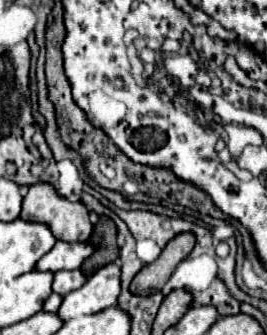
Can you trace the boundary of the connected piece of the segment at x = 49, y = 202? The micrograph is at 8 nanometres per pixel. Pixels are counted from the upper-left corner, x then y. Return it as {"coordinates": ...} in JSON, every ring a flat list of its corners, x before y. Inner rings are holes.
{"coordinates":[[39,182,29,186,25,198,23,198,23,210,19,214,19,218,23,220,31,220,31,222,45,222,51,226,51,232,57,240,65,240,65,242,81,242,81,240,89,240,91,232,93,232,93,224,89,222,89,210,83,202,71,202,65,196,61,196,53,184,49,182]]}

